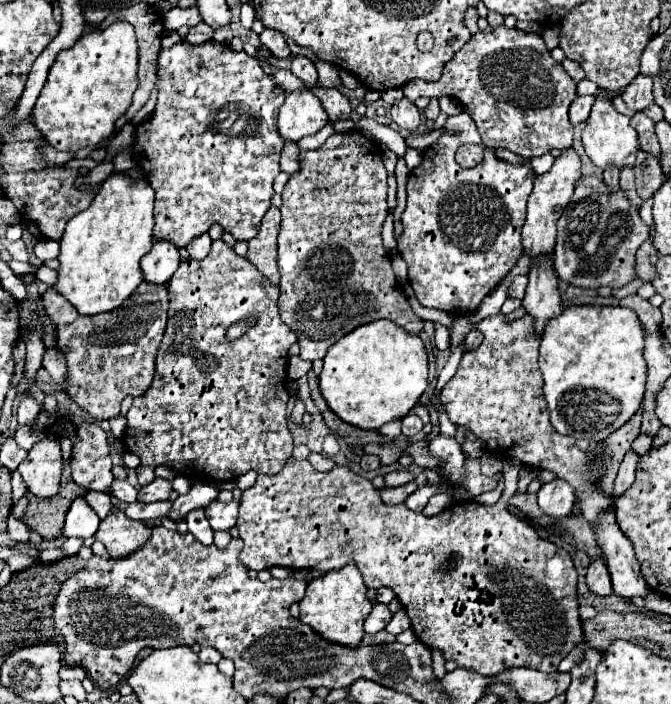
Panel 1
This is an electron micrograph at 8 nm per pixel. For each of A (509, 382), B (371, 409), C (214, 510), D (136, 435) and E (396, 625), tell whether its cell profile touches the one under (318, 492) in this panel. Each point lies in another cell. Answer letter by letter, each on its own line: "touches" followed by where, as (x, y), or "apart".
A: touches (514, 457)
B: apart
C: touches (237, 516)
D: touches (278, 471)
E: touches (408, 616)

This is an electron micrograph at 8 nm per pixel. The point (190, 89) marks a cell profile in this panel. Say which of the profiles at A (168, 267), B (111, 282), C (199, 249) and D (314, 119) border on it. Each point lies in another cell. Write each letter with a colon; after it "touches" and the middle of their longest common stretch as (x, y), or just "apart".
A: touches (167, 241)
B: touches (153, 208)
C: touches (196, 237)
D: touches (277, 118)

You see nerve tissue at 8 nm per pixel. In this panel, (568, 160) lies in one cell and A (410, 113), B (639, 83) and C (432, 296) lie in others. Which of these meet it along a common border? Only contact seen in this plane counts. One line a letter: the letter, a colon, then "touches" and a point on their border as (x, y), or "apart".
A: apart
B: apart
C: touches (526, 213)

